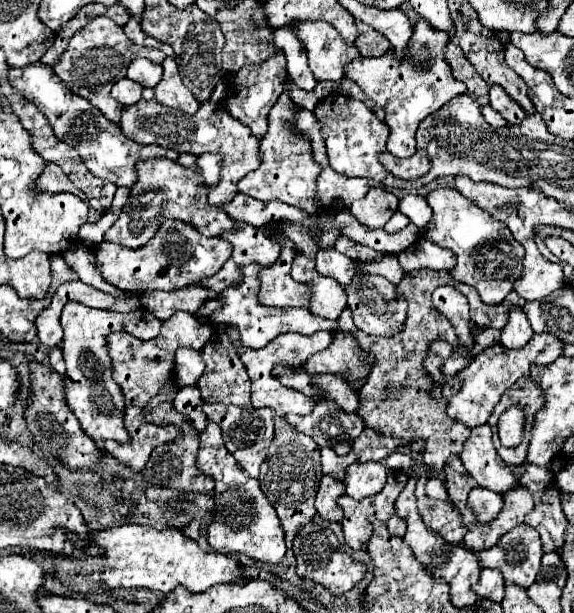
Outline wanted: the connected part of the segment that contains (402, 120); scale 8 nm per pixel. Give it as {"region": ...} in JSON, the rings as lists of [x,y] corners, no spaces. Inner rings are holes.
{"region":[[[418,18],[412,30],[412,42],[408,42],[408,50],[404,58],[396,58],[394,50],[386,50],[380,58],[354,58],[346,68],[346,78],[352,78],[364,94],[380,108],[386,110],[386,120],[390,126],[388,152],[398,158],[410,158],[416,152],[414,134],[418,124],[454,96],[466,92],[462,82],[454,82],[452,70],[448,62],[444,62],[444,46],[450,42],[444,30],[432,30],[424,18]]]}

